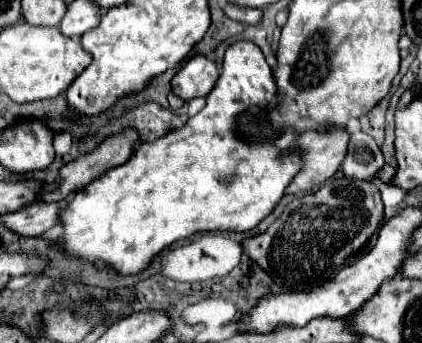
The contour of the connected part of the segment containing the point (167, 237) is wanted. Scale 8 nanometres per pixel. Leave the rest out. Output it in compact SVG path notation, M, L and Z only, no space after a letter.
M238 40L224 54L222 74L206 98L206 106L180 128L166 132L156 142L142 142L126 164L106 170L102 178L74 192L62 210L64 234L58 238L64 250L90 262L104 260L120 274L136 274L166 246L210 228L256 228L282 200L286 186L302 168L302 154L280 150L270 142L246 142L236 132L238 116L248 110L270 108L276 102L276 82L262 50L248 40Z

